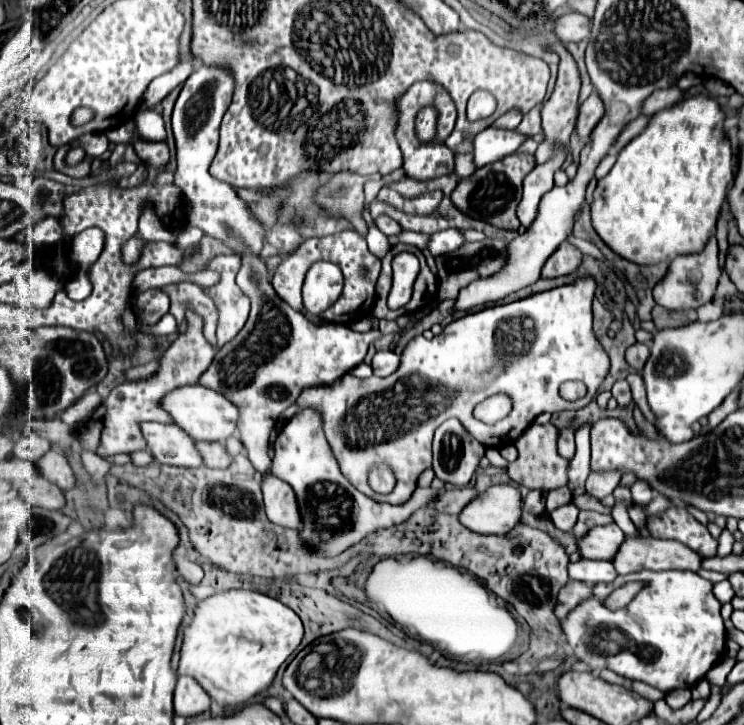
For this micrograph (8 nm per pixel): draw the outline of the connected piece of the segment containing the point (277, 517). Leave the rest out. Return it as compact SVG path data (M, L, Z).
M269 474L263 480L263 504L265 514L273 524L283 528L299 528L299 510L295 506L295 494L287 482Z

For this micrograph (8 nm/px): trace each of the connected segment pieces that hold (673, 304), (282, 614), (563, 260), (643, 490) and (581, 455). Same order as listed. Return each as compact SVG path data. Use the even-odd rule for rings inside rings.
M711 236L705 248L697 254L681 254L675 256L669 264L669 270L663 280L657 282L653 288L653 298L659 306L667 310L689 310L689 308L699 308L707 302L711 302L717 282L721 276L719 268L719 250L717 250L717 238Z
M251 590L219 592L197 604L195 618L183 632L177 674L195 678L219 706L239 708L273 684L279 666L301 638L299 616L277 599Z
M563 242L559 246L559 250L555 250L555 254L545 262L541 276L543 278L557 278L557 276L565 276L575 272L583 262L583 254L579 248L575 248L571 242Z
M635 482L631 486L631 498L633 498L633 504L647 504L653 498L653 494L651 490L647 490L647 486L643 486L643 482Z
M583 424L575 432L577 452L569 464L569 488L573 494L585 492L585 480L589 476L589 430L591 424Z

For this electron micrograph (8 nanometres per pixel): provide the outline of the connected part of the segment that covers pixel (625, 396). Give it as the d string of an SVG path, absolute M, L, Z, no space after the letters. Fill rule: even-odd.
M626 379L617 381L613 385L611 393L621 408L625 408L632 403L632 392Z

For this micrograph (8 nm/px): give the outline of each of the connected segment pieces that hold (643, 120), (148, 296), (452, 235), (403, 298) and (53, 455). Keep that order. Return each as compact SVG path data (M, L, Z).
M639 116L639 118L635 118L633 122L629 122L623 130L621 130L621 134L617 136L617 140L615 140L615 144L613 144L613 148L611 148L611 152L613 154L617 154L631 138L635 138L645 126L647 126L647 122L649 122L649 118L647 116Z
M149 289L136 295L136 306L143 324L155 324L170 308L169 296L160 289Z
M443 230L443 232L437 232L437 234L431 236L429 250L431 250L433 256L437 256L437 254L443 254L443 252L457 250L465 242L467 240L465 240L465 236L463 236L461 230Z
M401 252L393 258L393 286L389 292L391 310L397 310L411 300L417 274L419 274L419 260L415 254Z
M49 450L45 456L41 456L35 462L35 468L39 474L43 474L45 480L57 484L61 490L75 488L75 472L65 456L61 456L57 450Z

